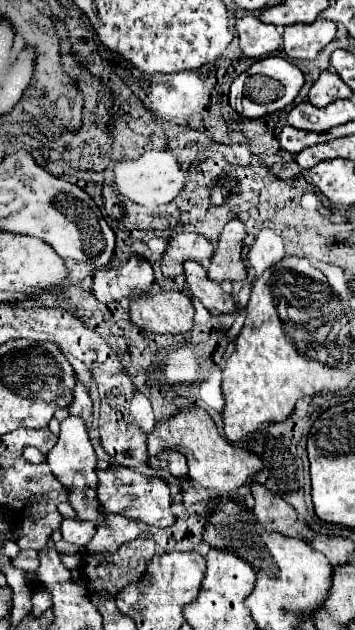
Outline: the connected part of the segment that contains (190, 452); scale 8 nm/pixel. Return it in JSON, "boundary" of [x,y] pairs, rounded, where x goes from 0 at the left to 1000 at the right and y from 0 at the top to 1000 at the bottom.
{"boundary":[[[561,646],[515,649],[487,665],[442,671],[437,684],[414,694],[414,706],[420,706],[425,725],[442,725],[448,719],[476,716],[476,713],[515,719],[527,729],[527,738],[532,738],[532,757],[544,763],[555,763],[566,773],[600,776],[623,786],[662,783],[685,770],[707,767],[707,760],[741,744],[741,735],[718,719],[645,703],[617,687],[617,681],[600,671],[600,665],[589,662],[589,656]]]}

